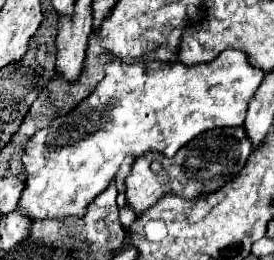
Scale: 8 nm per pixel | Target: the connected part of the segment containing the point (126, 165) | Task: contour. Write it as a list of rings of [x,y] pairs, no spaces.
[[[128,157],[128,159],[122,163],[122,167],[120,167],[120,171],[118,171],[116,179],[114,179],[114,183],[116,183],[116,187],[118,187],[120,193],[124,193],[124,189],[126,189],[126,177],[128,177],[128,173],[130,173],[130,165],[132,165],[133,161],[133,157]]]

